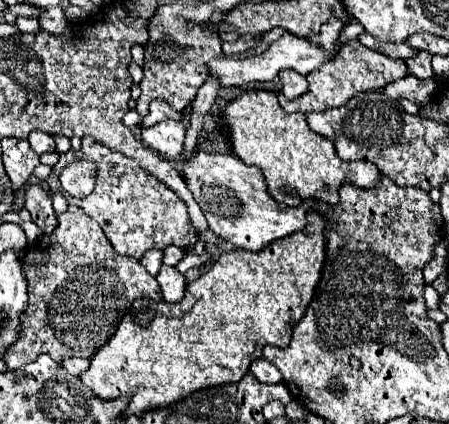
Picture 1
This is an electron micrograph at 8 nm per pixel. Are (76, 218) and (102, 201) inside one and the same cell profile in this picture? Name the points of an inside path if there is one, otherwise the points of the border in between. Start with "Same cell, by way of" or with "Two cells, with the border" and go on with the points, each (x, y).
Two cells, with the border (69, 205), (82, 208), (90, 218), (99, 222), (106, 238), (108, 238), (118, 254), (140, 261)

